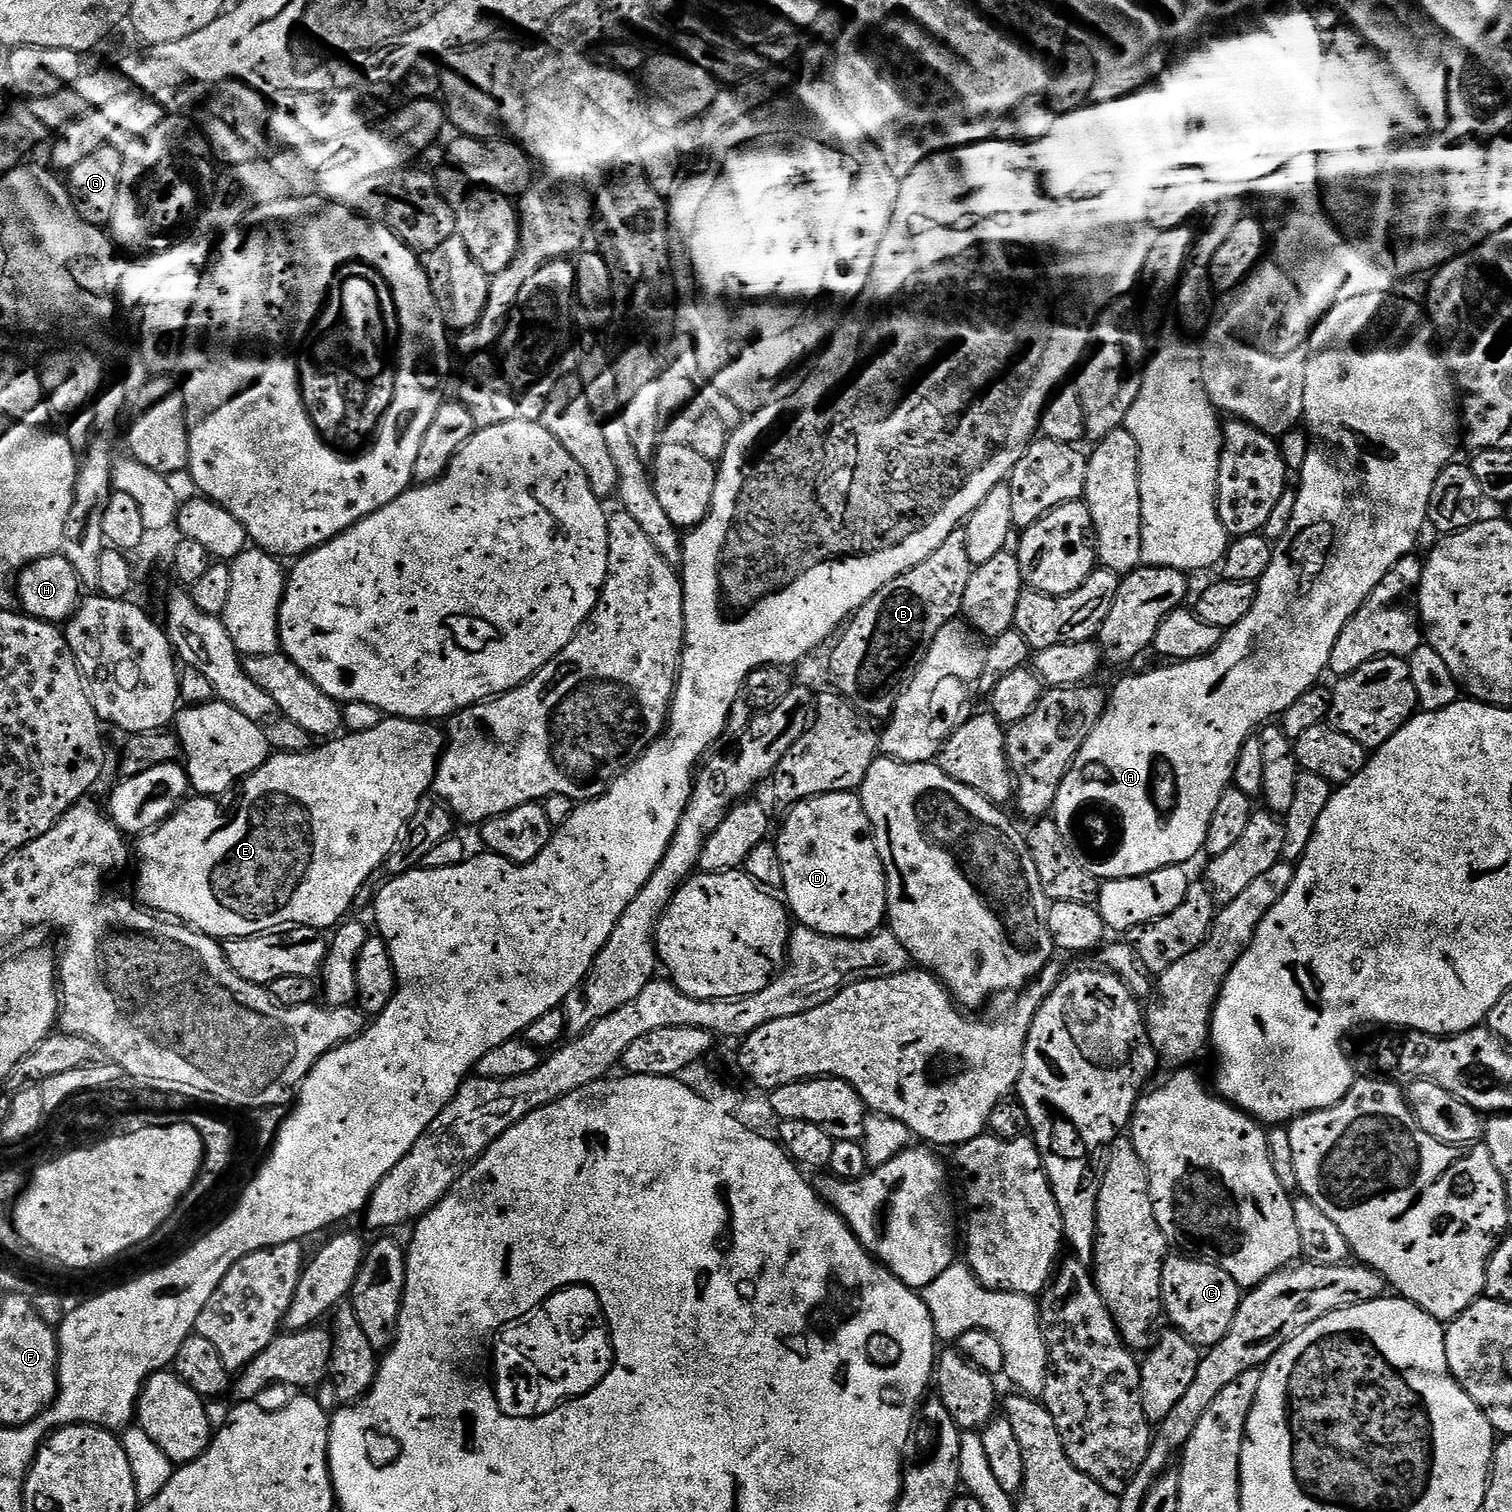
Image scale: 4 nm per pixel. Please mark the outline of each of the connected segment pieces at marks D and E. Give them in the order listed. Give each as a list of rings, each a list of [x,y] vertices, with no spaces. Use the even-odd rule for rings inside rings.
[[[831,792],[830,794],[822,794],[809,800],[799,800],[796,804],[791,805],[787,809],[787,812],[788,817],[785,818],[784,825],[780,828],[780,837],[775,837],[774,843],[778,850],[778,858],[782,858],[782,870],[784,871],[784,887],[782,892],[783,895],[788,895],[786,904],[790,909],[791,915],[795,919],[797,916],[800,919],[797,921],[803,927],[812,928],[815,932],[821,932],[827,936],[841,936],[847,940],[860,940],[863,936],[871,936],[872,933],[881,931],[888,914],[888,883],[886,882],[886,874],[884,873],[884,863],[878,854],[876,836],[872,832],[872,823],[862,806],[859,795],[856,792]]]
[[[386,718],[374,730],[365,732],[348,732],[345,740],[332,738],[319,748],[313,746],[307,752],[279,752],[269,755],[268,761],[258,770],[254,770],[239,785],[240,797],[236,800],[236,816],[231,816],[220,805],[216,798],[197,795],[189,798],[176,809],[167,822],[145,832],[134,844],[134,860],[140,863],[136,872],[136,892],[139,903],[152,909],[157,914],[168,918],[175,918],[179,923],[203,932],[205,936],[215,936],[223,942],[242,938],[243,936],[262,936],[277,930],[287,930],[293,926],[297,928],[318,928],[332,930],[349,915],[352,903],[357,903],[361,890],[369,883],[368,879],[377,871],[383,869],[385,860],[396,849],[402,839],[402,826],[418,810],[418,806],[433,791],[436,782],[436,768],[440,765],[440,756],[444,753],[446,736],[440,732],[435,723],[423,720],[401,720]]]

